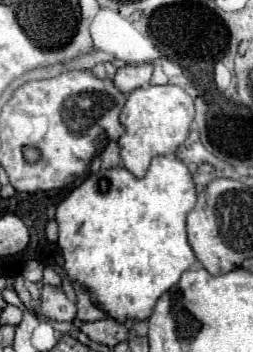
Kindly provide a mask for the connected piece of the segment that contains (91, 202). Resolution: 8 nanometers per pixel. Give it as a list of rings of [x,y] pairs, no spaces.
[[[176,153],[170,155],[156,155],[148,167],[148,173],[144,177],[134,177],[128,169],[124,167],[112,167],[112,169],[100,169],[98,173],[90,175],[82,185],[78,185],[56,209],[56,223],[58,223],[58,247],[60,253],[64,255],[64,269],[66,273],[70,273],[70,277],[74,277],[76,281],[82,281],[82,285],[86,285],[90,289],[90,293],[94,293],[94,301],[98,301],[100,305],[106,305],[106,313],[110,317],[118,317],[118,321],[126,321],[126,319],[148,319],[156,301],[160,299],[160,295],[164,295],[172,285],[176,285],[182,277],[182,273],[196,261],[192,247],[188,245],[186,239],[186,215],[188,211],[196,205],[196,185],[192,181],[190,169],[184,161],[180,161],[176,157]]]

